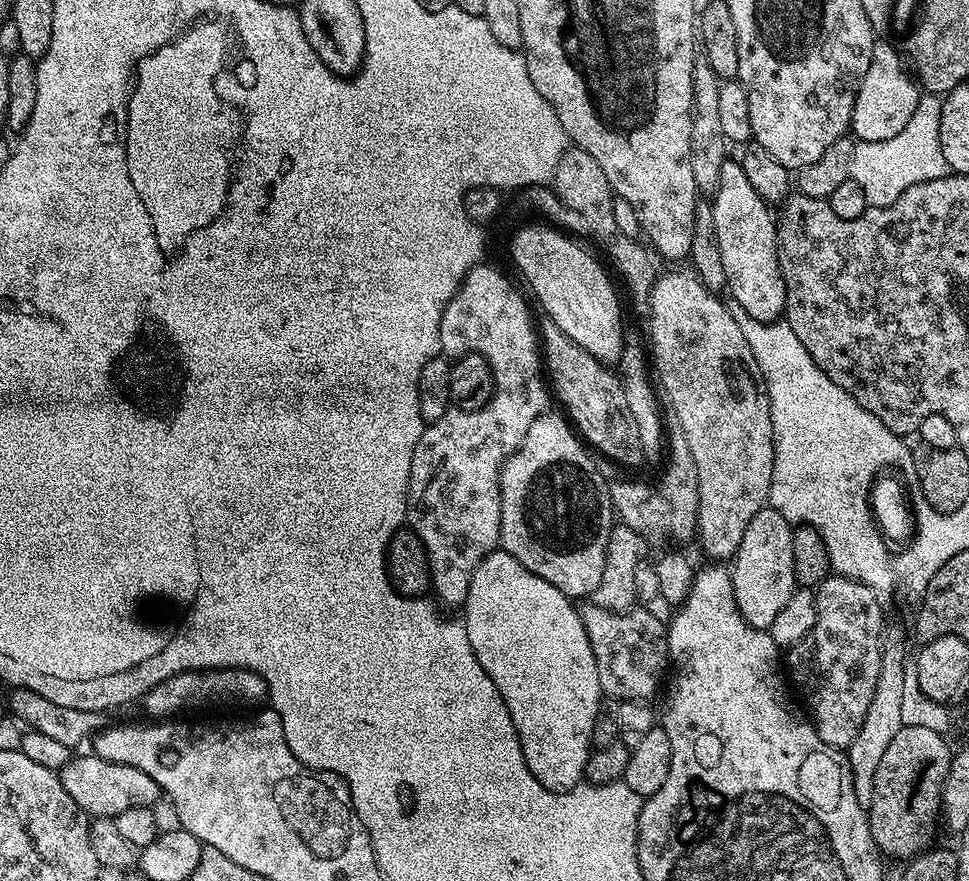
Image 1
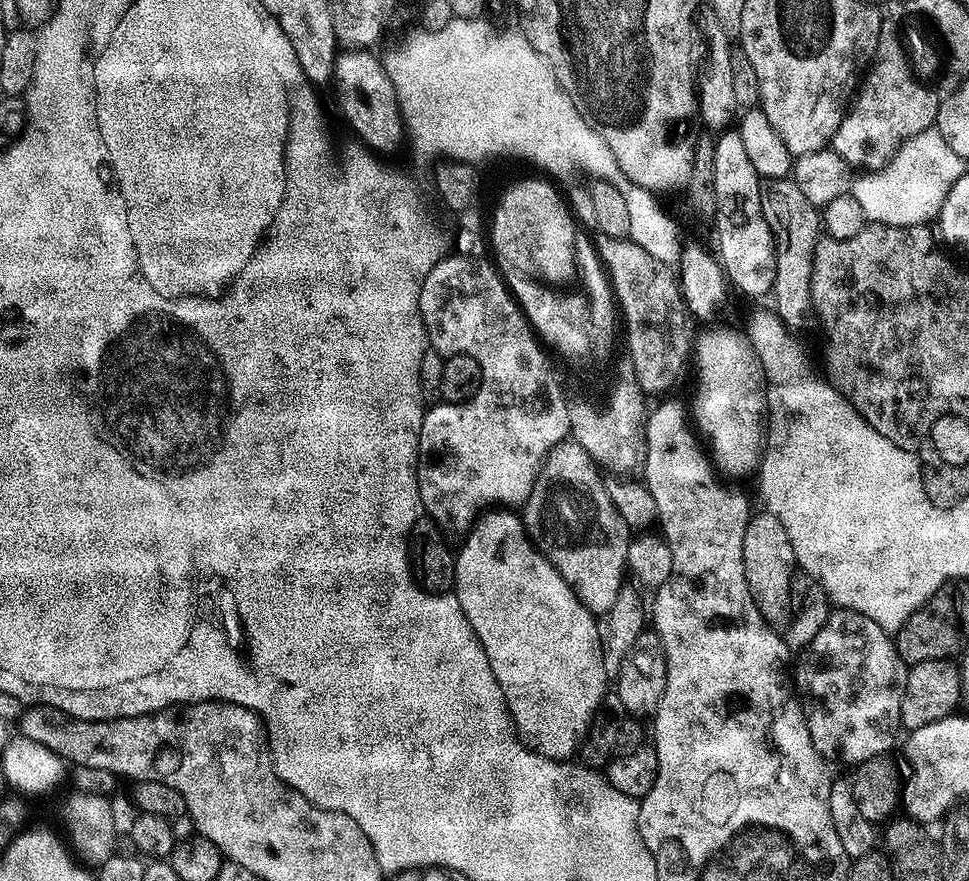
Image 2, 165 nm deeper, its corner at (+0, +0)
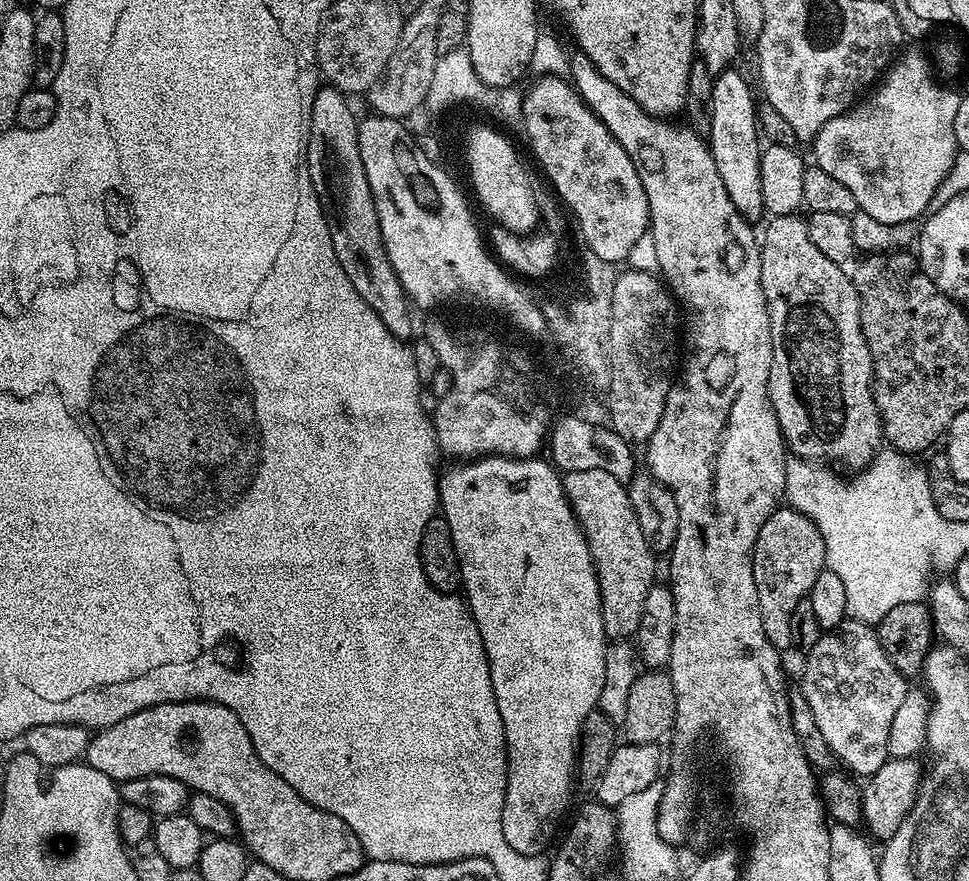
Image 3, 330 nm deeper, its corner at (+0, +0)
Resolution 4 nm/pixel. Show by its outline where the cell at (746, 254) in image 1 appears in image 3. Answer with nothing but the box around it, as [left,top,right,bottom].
[706,70,764,218]

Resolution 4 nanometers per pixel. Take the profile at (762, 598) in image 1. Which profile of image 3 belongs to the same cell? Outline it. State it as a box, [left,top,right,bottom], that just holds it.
[752,506,825,650]

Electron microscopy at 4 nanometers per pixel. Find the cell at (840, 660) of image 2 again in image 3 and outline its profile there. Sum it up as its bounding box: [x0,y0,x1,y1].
[798,618,909,778]

